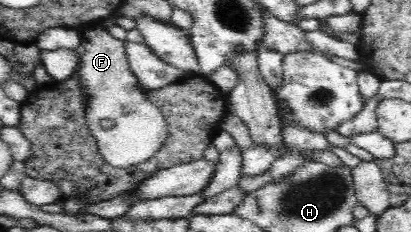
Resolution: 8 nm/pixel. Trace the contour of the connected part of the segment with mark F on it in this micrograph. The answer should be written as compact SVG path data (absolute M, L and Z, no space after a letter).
M100 24L82 29L81 62L78 66L82 85L88 93L86 120L100 154L113 167L141 166L154 156L169 133L162 111L145 95L145 88L130 70L125 43L108 33Z

